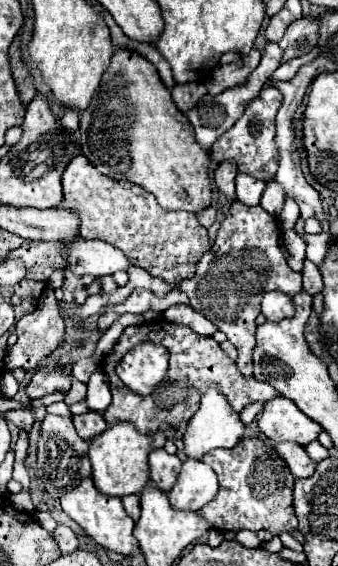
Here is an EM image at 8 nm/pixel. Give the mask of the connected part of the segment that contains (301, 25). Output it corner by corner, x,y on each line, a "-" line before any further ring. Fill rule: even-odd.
304,17
302,21
298,19
286,29
284,37
278,41
282,49
282,63
306,55
316,43
318,43
318,19
308,17

